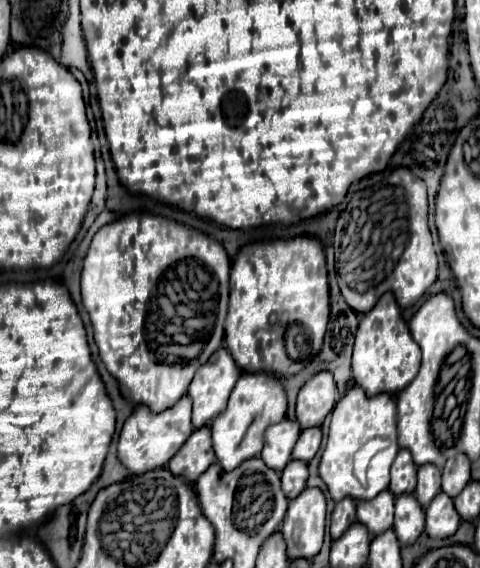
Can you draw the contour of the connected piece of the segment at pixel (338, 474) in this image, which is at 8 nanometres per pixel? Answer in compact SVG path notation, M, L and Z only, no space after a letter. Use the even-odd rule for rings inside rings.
M354 385L336 403L336 407L332 411L332 421L330 421L328 443L322 453L322 461L320 461L320 477L326 483L332 501L342 501L344 497L352 497L356 501L368 501L368 499L374 499L380 491L388 489L390 483L368 483L368 487L364 487L354 477L354 473L358 475L358 471L362 471L362 467L368 465L368 461L374 457L374 453L386 449L390 445L390 441L398 443L396 441L398 439L396 423L398 423L396 401L388 393L380 393L376 397L366 397L364 391L358 385ZM354 457L356 457L356 463L354 463L354 471L352 471Z

